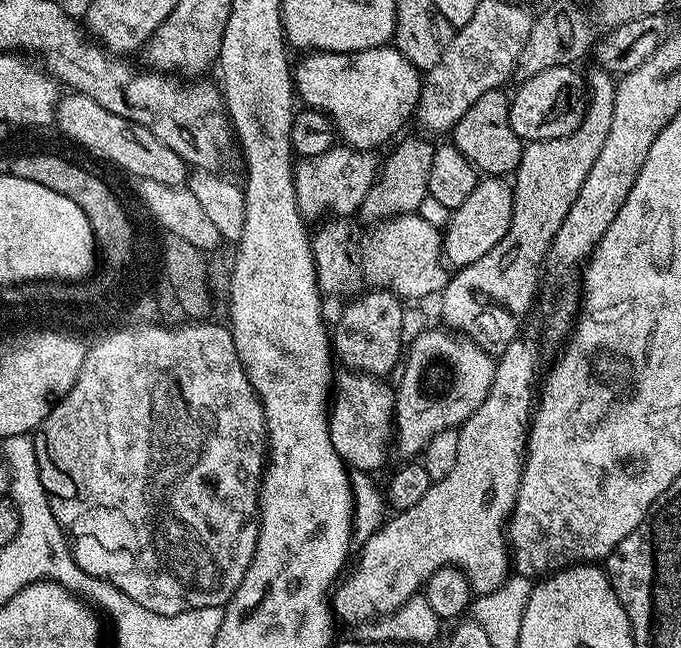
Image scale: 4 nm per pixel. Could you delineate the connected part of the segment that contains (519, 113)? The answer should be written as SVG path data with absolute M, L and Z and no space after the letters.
M572 66L551 67L544 70L533 78L521 81L518 90L511 95L510 104L510 126L520 140L525 143L534 141L546 141L550 138L565 137L566 134L573 133L580 124L580 105L584 94L584 80Z

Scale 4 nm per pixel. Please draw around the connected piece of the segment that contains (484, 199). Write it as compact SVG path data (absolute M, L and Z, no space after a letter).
M504 178L477 179L466 202L452 209L450 222L447 228L443 229L443 259L456 270L465 268L470 262L478 262L478 258L482 258L486 250L494 250L494 246L502 242L506 230L510 230L511 217L511 183Z

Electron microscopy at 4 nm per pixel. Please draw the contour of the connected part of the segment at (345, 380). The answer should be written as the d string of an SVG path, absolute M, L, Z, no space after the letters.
M344 370L335 377L334 380L334 391L331 393L330 396L330 407L328 410L328 425L330 426L330 442L334 442L334 450L338 450L338 454L342 459L344 459L345 465L349 469L356 469L360 472L369 472L375 473L375 468L380 468L383 466L384 463L388 460L388 448L390 452L390 445L393 443L394 440L394 417L396 414L396 393L394 391L393 385L390 383L385 382L379 376L368 376L364 372L353 372L351 370Z

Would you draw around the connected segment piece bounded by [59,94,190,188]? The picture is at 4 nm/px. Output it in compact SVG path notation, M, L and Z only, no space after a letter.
M64 94L60 97L60 124L63 133L69 133L76 146L85 148L92 156L101 156L112 164L117 164L124 172L136 176L140 180L162 182L171 188L179 188L189 179L190 165L174 150L170 150L146 126L138 126L138 122L130 122L118 114L110 114L94 102L94 98L86 98L79 94Z

